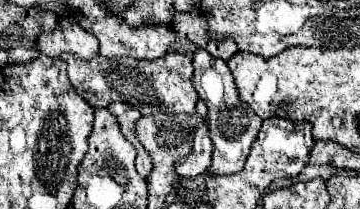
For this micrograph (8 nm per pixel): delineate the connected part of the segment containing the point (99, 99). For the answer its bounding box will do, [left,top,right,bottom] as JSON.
[61,51,199,115]

